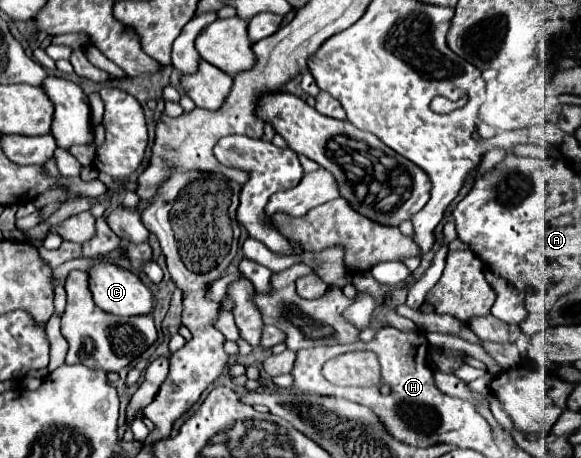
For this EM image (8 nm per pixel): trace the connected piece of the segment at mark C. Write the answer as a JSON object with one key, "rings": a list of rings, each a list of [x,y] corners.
{"rings":[[[101,263],[89,271],[89,277],[93,299],[105,313],[119,317],[153,313],[155,295],[131,271],[111,263]]]}

